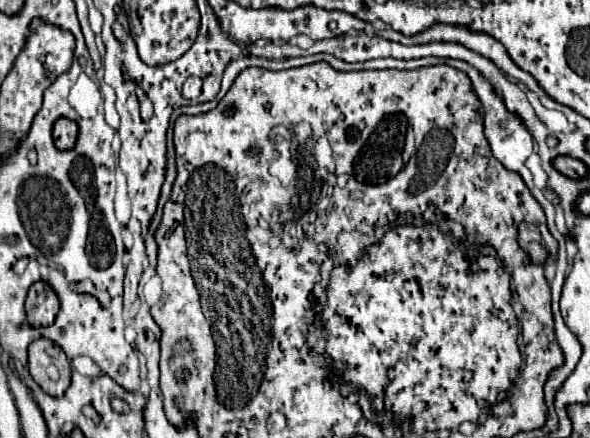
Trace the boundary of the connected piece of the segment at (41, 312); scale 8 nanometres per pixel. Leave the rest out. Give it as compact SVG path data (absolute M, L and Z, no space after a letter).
M37 282L31 286L27 300L25 300L25 310L27 310L27 322L33 328L45 328L55 322L55 316L59 312L59 300L57 294L43 282Z

